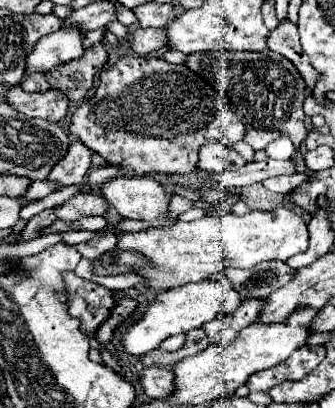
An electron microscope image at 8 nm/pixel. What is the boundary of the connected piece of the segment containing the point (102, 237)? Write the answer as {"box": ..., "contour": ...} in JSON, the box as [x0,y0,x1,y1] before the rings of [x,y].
{"box":[75,231,117,260],"contour":[[[105,231],[105,233],[97,233],[91,241],[87,243],[80,243],[75,245],[75,248],[82,257],[93,260],[102,256],[107,251],[112,251],[117,245],[117,235],[111,233],[111,231]]]}

